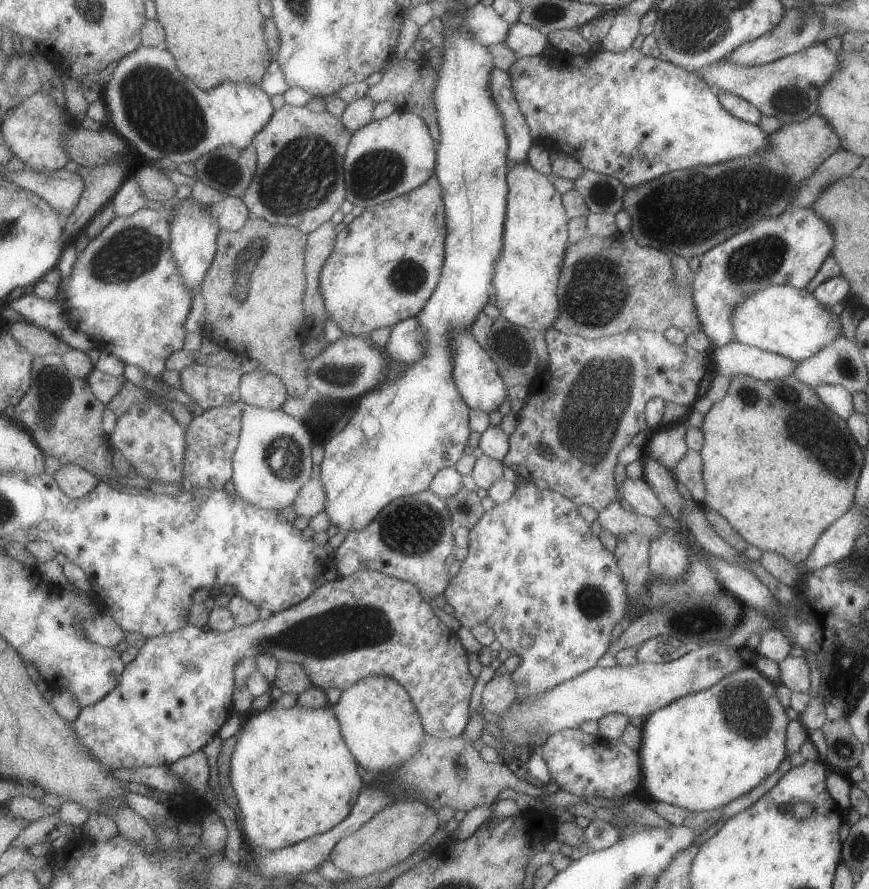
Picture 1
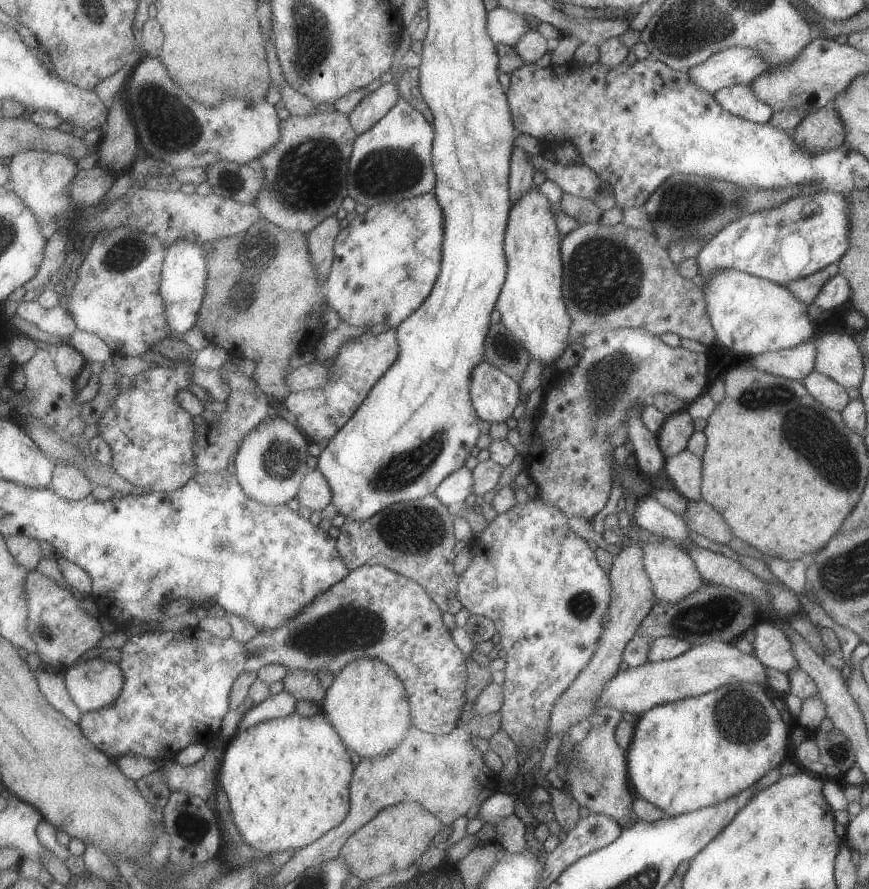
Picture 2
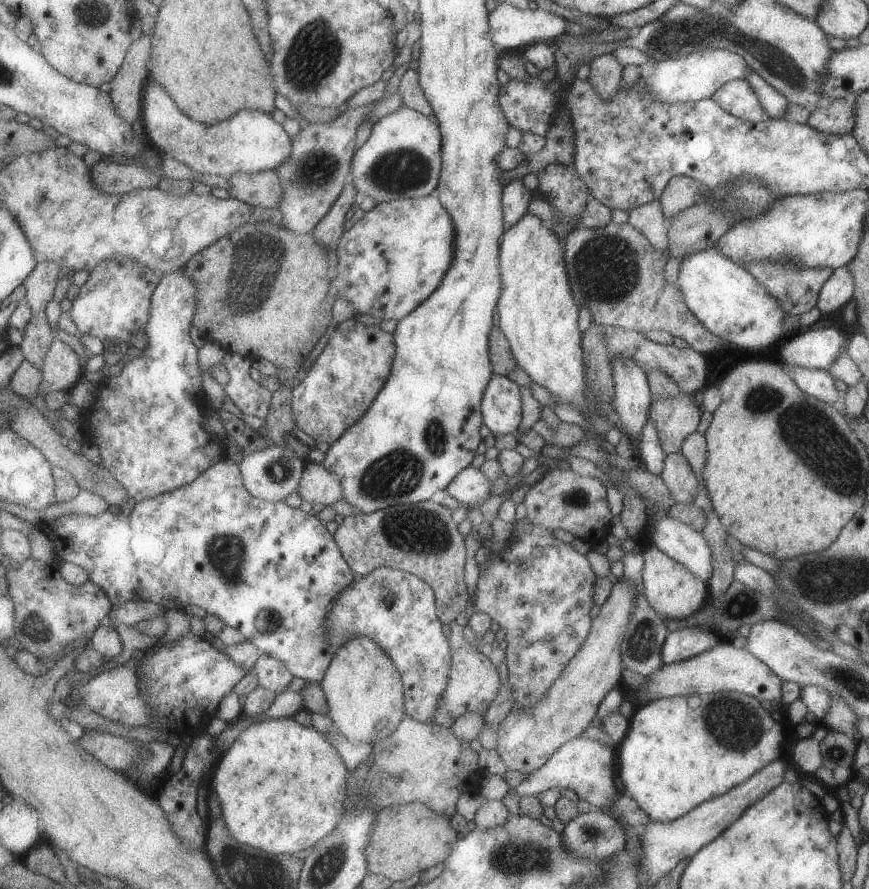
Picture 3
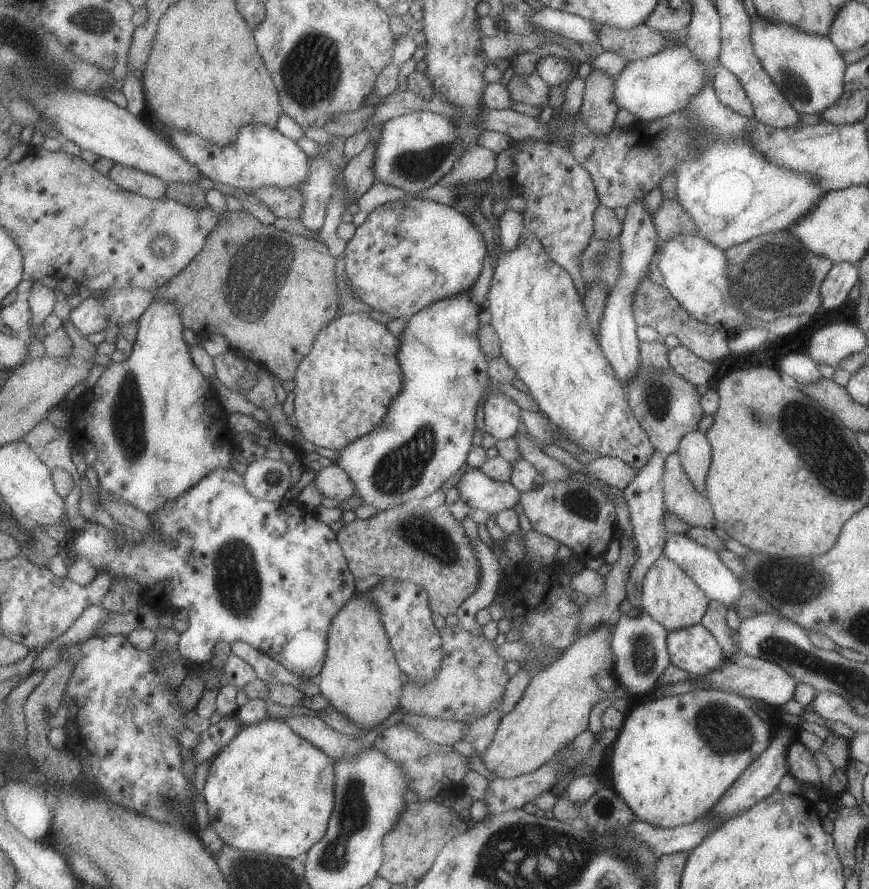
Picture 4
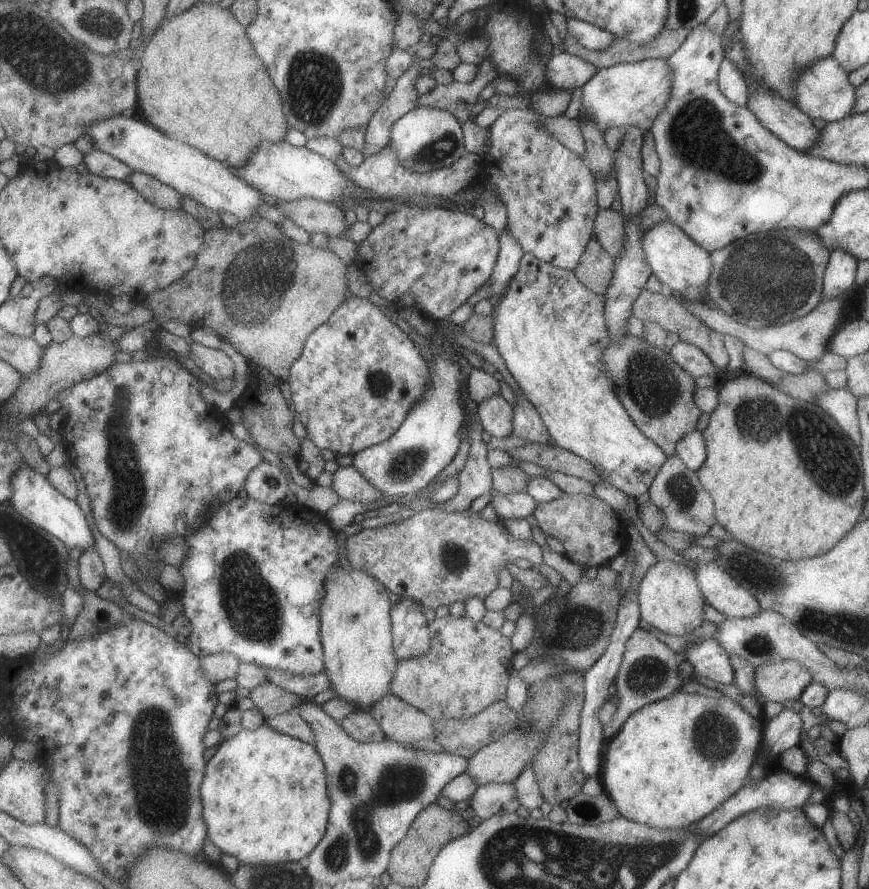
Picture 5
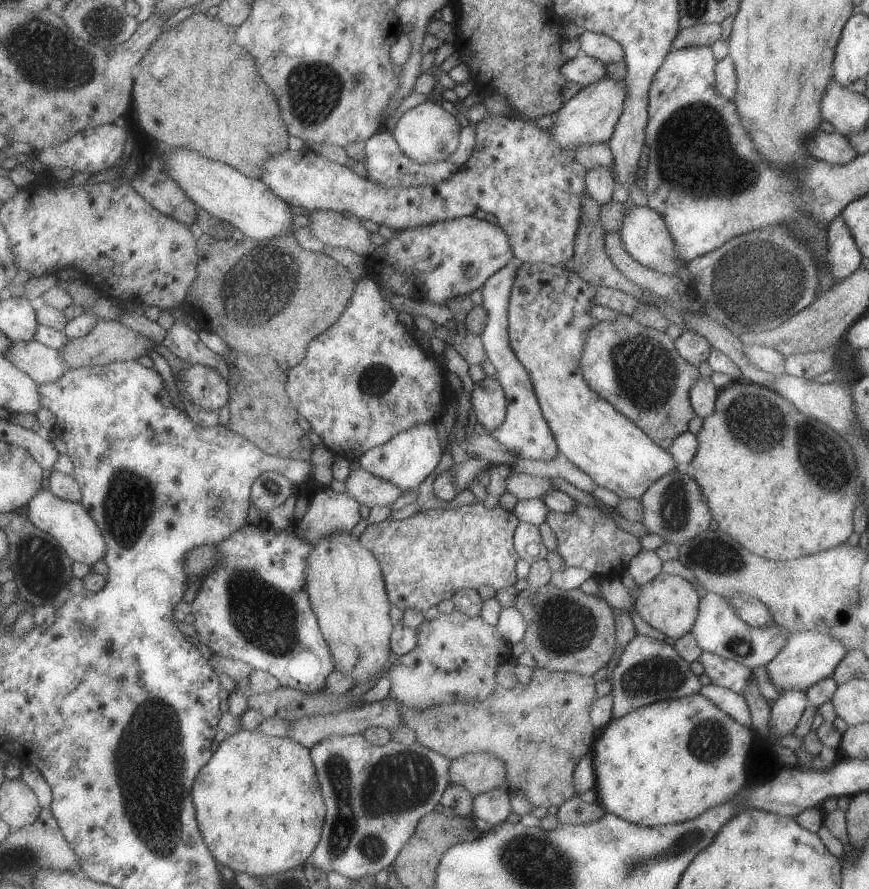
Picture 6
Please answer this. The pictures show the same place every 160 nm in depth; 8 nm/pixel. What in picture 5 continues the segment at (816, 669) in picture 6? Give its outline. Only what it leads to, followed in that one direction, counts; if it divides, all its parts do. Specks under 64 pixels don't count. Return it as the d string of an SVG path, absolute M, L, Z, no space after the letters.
M771 661L754 667L753 684L764 705L787 705L799 698L809 682L809 671L795 661Z

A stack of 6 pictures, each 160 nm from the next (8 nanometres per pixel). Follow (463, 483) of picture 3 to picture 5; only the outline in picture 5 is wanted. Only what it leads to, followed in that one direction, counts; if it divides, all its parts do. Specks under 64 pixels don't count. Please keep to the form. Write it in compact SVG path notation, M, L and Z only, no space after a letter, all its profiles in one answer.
M493 488L490 504L493 506L497 516L501 519L523 518L534 514L539 504L527 492L515 493L513 495L499 492Z

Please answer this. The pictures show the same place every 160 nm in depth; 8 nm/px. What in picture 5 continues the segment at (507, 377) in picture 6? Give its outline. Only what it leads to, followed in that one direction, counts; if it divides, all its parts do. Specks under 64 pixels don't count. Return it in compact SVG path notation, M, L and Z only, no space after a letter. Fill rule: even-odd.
M508 228L503 230L503 232L500 232L500 241L501 250L499 260L497 261L494 273L490 278L491 296L489 296L489 300L493 305L492 311L494 311L494 306L496 305L496 302L501 298L501 296L503 296L503 294L505 294L505 291L509 288L509 284L511 284L511 281L513 280L513 278L515 278L515 275L518 273L518 270L520 269L521 259L525 256L526 253L526 250L516 241L514 234ZM521 389L518 395L515 394L515 398L517 398L517 402L514 406L514 411L516 412L514 435L523 438L526 443L528 440L531 443L552 444L550 432L537 407L526 397Z

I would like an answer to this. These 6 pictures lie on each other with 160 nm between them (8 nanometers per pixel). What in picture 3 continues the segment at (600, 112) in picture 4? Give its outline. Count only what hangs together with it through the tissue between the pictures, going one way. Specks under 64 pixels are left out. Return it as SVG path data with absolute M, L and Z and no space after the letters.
M605 53L595 57L589 66L590 71L587 80L603 100L608 99L623 82L621 65L611 53Z

